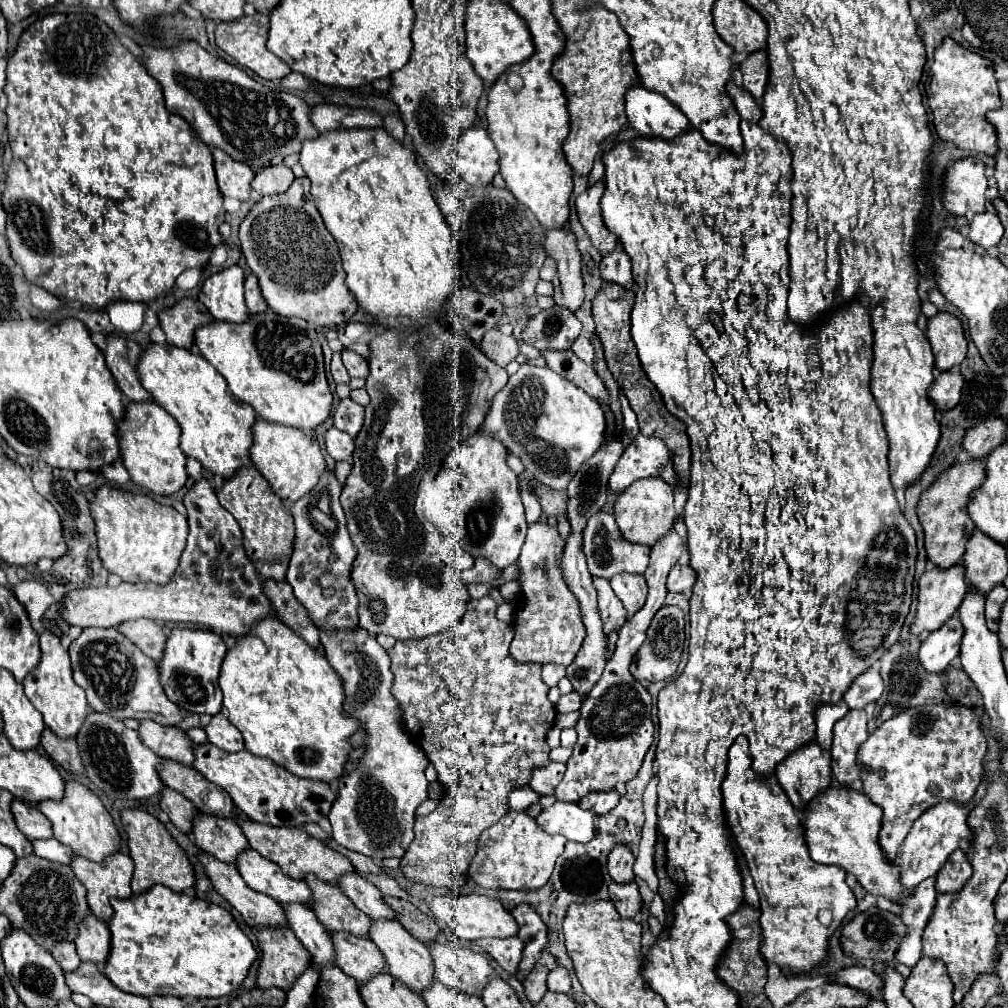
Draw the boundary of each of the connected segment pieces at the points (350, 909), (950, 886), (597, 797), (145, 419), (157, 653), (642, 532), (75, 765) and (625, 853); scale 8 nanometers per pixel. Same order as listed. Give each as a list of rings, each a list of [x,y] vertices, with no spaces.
[[[307,875],[307,885],[313,891],[313,911],[329,933],[351,933],[355,937],[369,939],[371,919],[359,911],[351,899],[339,891],[337,885],[325,883],[315,875]]]
[[[957,849],[949,855],[945,865],[939,869],[935,889],[937,889],[937,893],[961,891],[965,887],[967,879],[971,879],[971,875],[973,875],[973,867],[967,861],[967,855],[961,849]]]
[[[605,791],[605,793],[589,793],[587,797],[583,797],[579,801],[579,807],[587,809],[587,811],[595,811],[595,815],[605,815],[607,811],[611,811],[619,801],[619,793],[613,791]]]
[[[131,403],[125,411],[125,419],[119,423],[121,435],[121,459],[131,475],[131,481],[155,495],[173,495],[187,481],[185,463],[187,457],[179,445],[179,423],[157,403]]]
[[[135,619],[119,625],[119,631],[127,635],[145,655],[151,659],[163,657],[163,647],[167,641],[167,629],[151,619]]]
[[[639,479],[639,483],[633,483],[617,497],[615,521],[625,539],[645,545],[657,543],[663,539],[663,535],[667,535],[667,531],[673,531],[673,525],[677,521],[677,511],[673,507],[673,487],[669,483],[663,483],[663,479]]]
[[[45,729],[41,743],[43,743],[43,749],[47,751],[47,755],[55,763],[59,763],[65,771],[69,771],[73,775],[85,773],[85,767],[83,767],[79,747],[77,747],[75,739],[57,739],[51,729]]]
[[[617,843],[611,851],[611,855],[607,857],[607,861],[609,861],[609,873],[611,873],[613,881],[627,883],[627,881],[635,879],[635,875],[633,875],[635,857],[625,843]]]

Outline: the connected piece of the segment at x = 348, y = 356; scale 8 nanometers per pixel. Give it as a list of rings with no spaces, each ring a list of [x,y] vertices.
[[[343,349],[341,357],[343,357],[343,365],[347,367],[351,377],[363,377],[365,379],[369,375],[369,361],[363,359],[359,353],[355,353],[351,349]]]

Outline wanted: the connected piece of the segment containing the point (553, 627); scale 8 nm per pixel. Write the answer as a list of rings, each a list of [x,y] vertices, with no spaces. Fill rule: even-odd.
[[[545,521],[529,525],[525,545],[519,555],[519,579],[523,597],[515,607],[515,639],[511,643],[511,657],[515,657],[517,661],[531,661],[541,665],[557,663],[567,667],[575,659],[585,639],[579,601],[567,589],[561,575],[563,547],[565,541],[555,527],[549,527]]]

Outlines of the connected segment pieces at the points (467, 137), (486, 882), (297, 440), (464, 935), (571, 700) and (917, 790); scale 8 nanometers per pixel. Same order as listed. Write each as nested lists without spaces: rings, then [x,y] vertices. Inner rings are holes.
[[[471,125],[469,131],[463,131],[463,135],[459,139],[459,147],[457,147],[457,157],[455,157],[453,171],[459,177],[463,177],[467,183],[471,183],[475,187],[483,187],[487,183],[491,183],[493,175],[499,171],[497,159],[499,159],[499,155],[495,151],[495,145],[491,143],[491,137],[487,135],[487,131],[481,125]]]
[[[509,811],[503,819],[499,819],[499,823],[491,825],[489,829],[485,829],[481,833],[479,843],[477,843],[477,853],[471,859],[471,863],[469,863],[469,877],[479,887],[489,889],[489,891],[495,891],[495,889],[539,889],[539,887],[543,887],[549,881],[551,871],[555,867],[555,861],[563,853],[563,845],[565,845],[563,835],[549,835],[549,833],[545,833],[535,823],[535,819],[531,819],[523,811],[521,813]]]
[[[257,419],[253,427],[251,461],[269,481],[273,493],[281,497],[285,505],[291,505],[303,495],[307,495],[307,491],[313,491],[315,483],[319,483],[321,479],[321,473],[327,469],[327,461],[321,453],[321,447],[309,433],[293,427],[267,423],[263,419]]]
[[[475,893],[473,895],[457,895],[457,897],[437,895],[431,899],[429,909],[439,923],[447,925],[447,929],[451,929],[461,939],[511,937],[517,933],[517,923],[511,917],[511,913],[497,899],[487,897],[487,895],[475,895]]]
[[[569,693],[569,695],[563,695],[557,703],[557,713],[569,713],[569,711],[577,711],[583,703],[583,695],[579,693]]]
[[[941,703],[941,705],[923,705],[901,711],[883,725],[859,747],[857,761],[867,765],[871,773],[863,773],[863,791],[865,795],[883,809],[883,827],[879,833],[879,845],[883,847],[887,859],[895,859],[899,845],[907,837],[913,821],[925,813],[929,807],[937,805],[943,799],[955,799],[969,803],[983,779],[983,761],[987,753],[987,737],[979,727],[981,715],[975,707],[963,707],[961,703]]]

